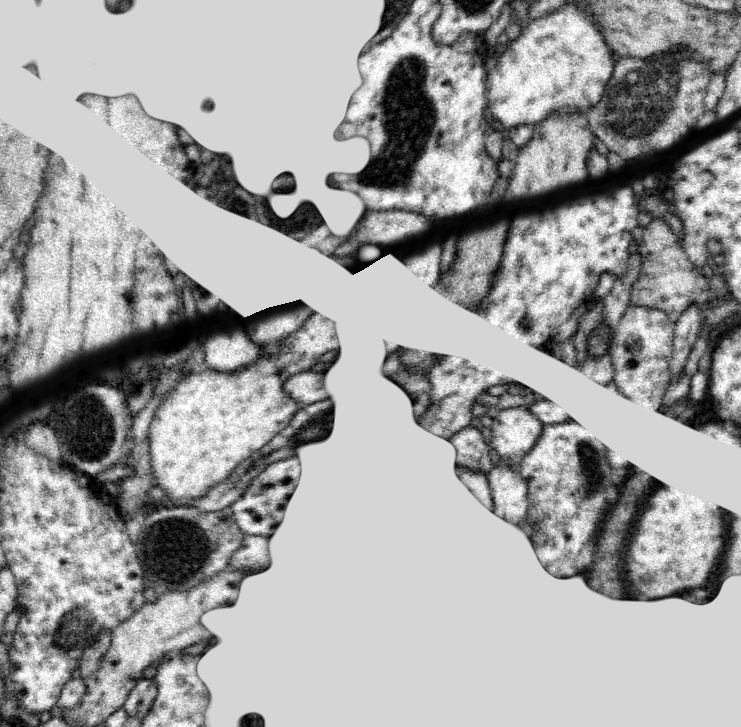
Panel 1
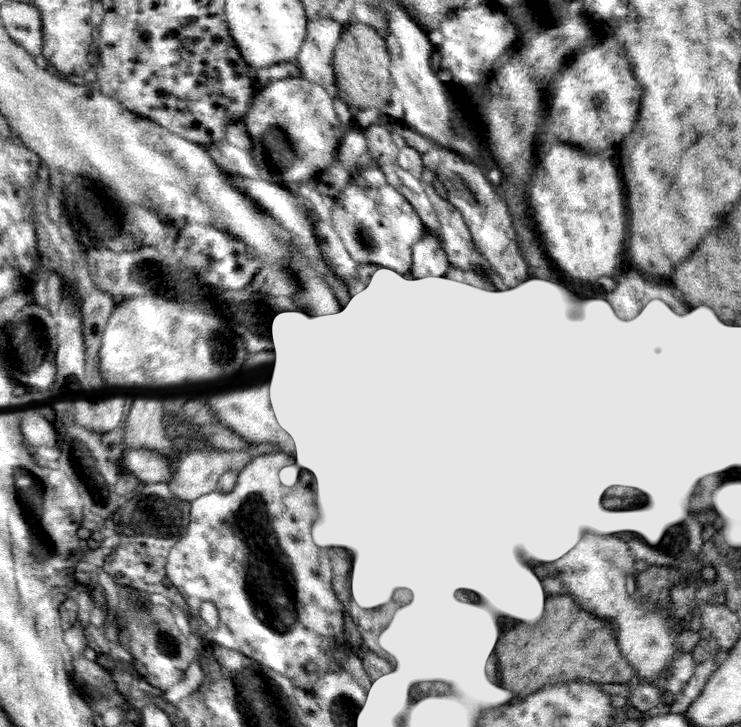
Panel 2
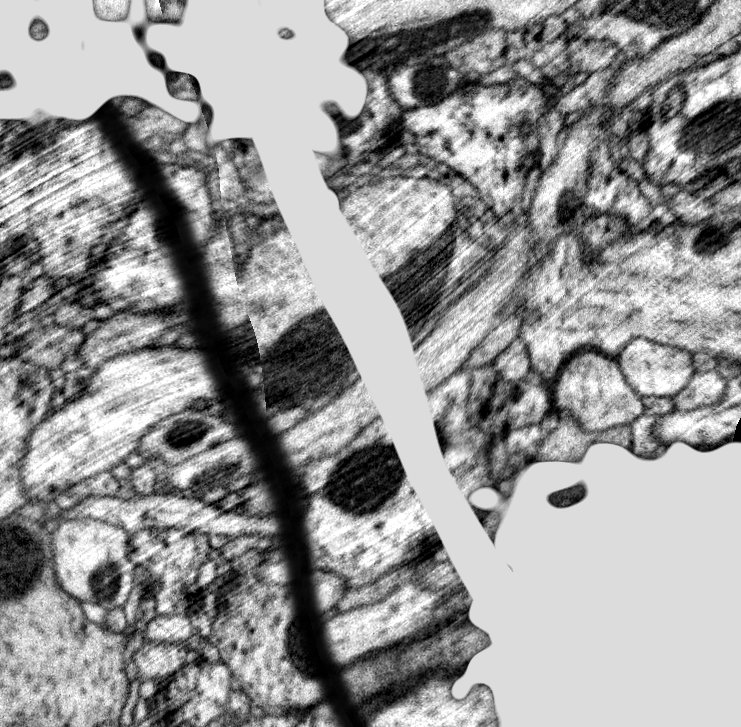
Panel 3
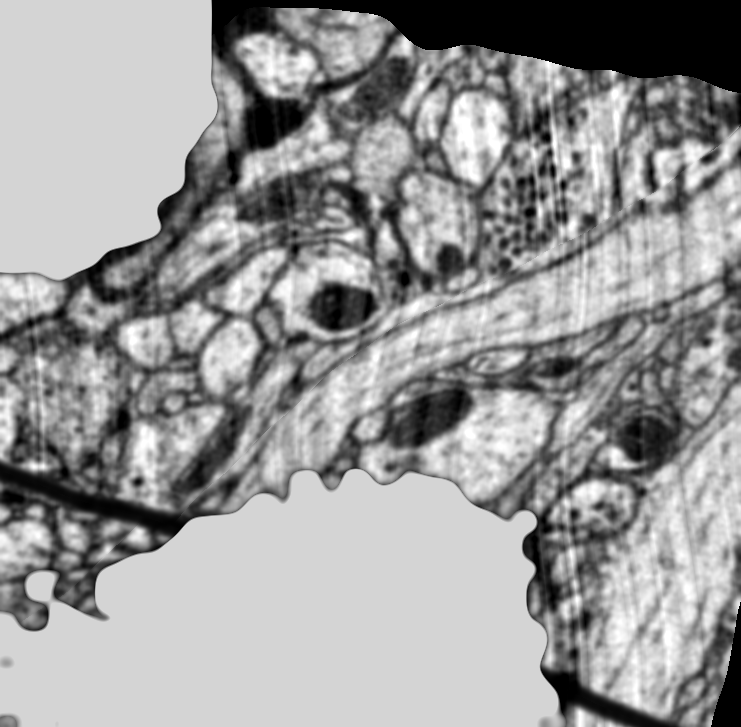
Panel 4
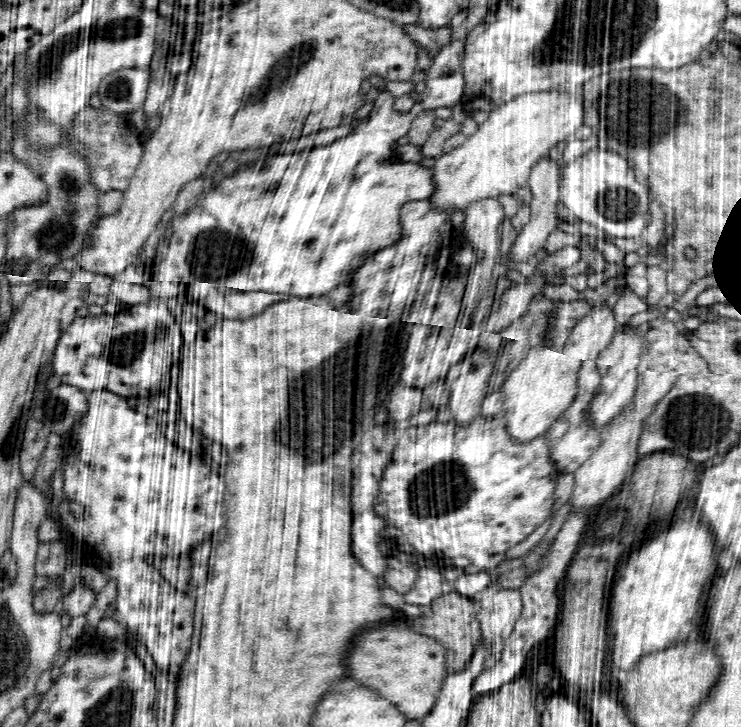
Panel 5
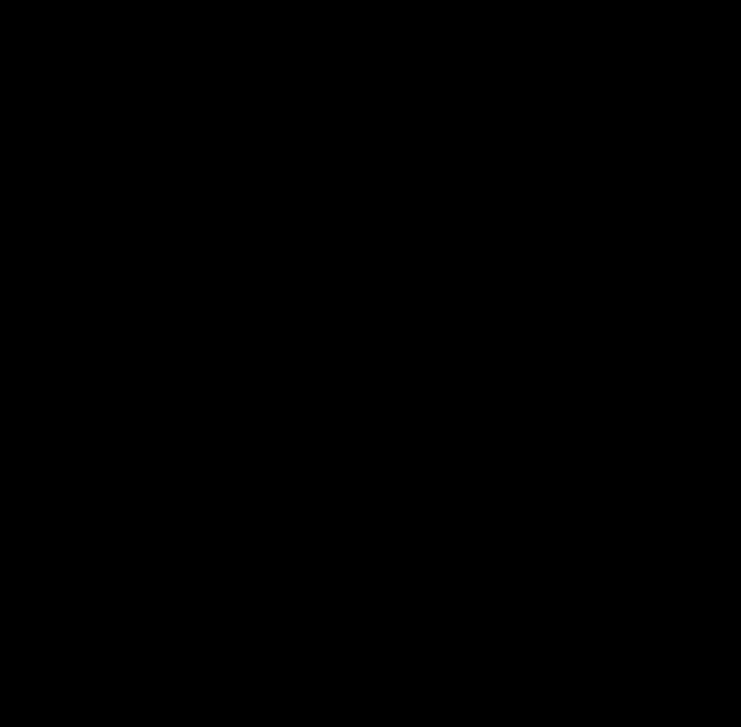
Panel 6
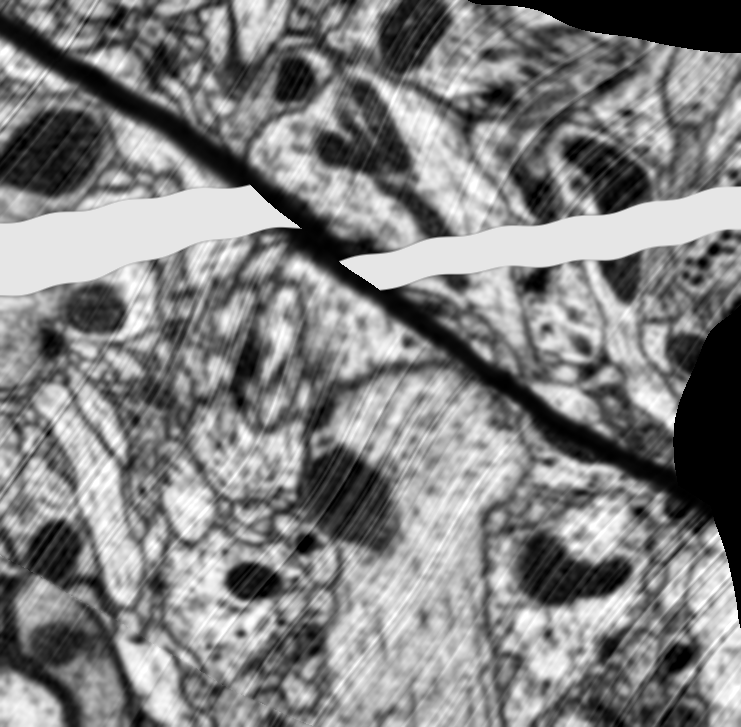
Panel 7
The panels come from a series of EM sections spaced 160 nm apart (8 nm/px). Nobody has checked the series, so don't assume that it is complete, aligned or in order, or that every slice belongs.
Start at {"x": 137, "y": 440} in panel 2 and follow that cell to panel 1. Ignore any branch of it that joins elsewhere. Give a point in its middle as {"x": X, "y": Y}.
{"x": 229, "y": 348}

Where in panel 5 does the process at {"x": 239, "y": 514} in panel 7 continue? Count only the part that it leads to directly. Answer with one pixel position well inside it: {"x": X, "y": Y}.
{"x": 469, "y": 376}

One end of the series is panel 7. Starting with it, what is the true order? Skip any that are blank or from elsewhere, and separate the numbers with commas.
7, 5, 3, 4, 2, 1

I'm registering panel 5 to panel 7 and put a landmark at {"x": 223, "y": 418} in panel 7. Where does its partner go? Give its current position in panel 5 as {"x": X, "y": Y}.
{"x": 486, "y": 264}

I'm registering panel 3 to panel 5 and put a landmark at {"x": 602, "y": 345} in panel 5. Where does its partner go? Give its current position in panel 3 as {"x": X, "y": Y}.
{"x": 254, "y": 583}

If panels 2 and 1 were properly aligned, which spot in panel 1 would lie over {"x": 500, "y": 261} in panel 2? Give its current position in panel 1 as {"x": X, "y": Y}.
{"x": 593, "y": 488}

